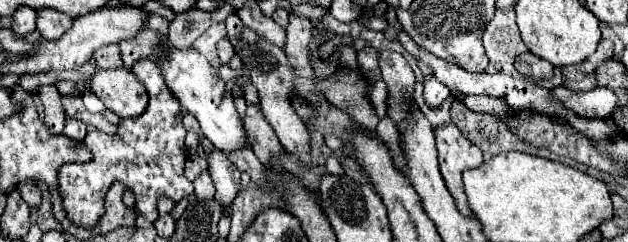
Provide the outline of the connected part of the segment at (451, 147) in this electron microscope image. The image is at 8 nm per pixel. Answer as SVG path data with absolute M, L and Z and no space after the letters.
M452 122L436 126L434 136L436 136L440 172L446 182L446 188L452 194L460 214L472 216L462 188L462 172L466 168L478 168L482 164L482 150L468 138L464 138L458 126Z

